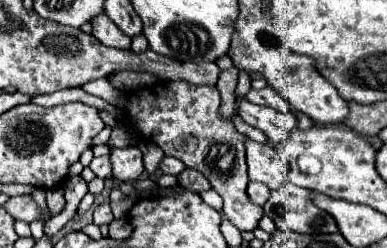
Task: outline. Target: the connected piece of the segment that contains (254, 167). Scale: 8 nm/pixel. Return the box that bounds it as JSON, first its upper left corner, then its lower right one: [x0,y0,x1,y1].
[246,141,288,191]

